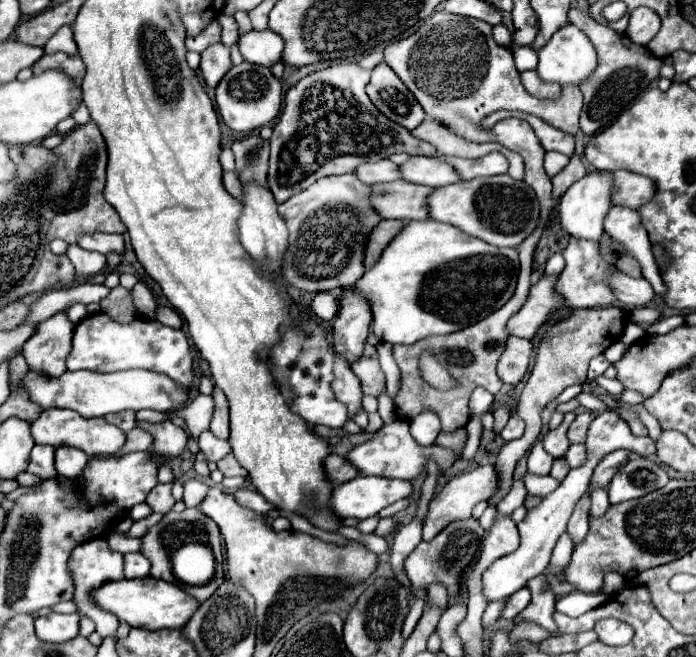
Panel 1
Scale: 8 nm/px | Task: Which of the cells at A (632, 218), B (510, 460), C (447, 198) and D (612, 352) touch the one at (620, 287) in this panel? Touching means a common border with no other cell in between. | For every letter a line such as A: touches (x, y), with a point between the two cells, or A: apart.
A: touches (651, 286)
B: touches (623, 307)
C: apart
D: apart

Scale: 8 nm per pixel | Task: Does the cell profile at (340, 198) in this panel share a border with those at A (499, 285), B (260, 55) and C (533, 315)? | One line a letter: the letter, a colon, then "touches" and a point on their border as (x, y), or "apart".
A: touches (359, 278)
B: apart
C: apart

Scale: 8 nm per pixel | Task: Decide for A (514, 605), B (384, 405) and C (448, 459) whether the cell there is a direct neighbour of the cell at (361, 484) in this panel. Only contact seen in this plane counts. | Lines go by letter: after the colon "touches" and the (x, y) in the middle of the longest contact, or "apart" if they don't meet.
A: apart
B: apart
C: touches (386, 477)

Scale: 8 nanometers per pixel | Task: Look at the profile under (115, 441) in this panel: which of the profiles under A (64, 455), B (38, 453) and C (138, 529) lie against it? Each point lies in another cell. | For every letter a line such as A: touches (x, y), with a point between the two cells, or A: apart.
A: touches (76, 448)
B: touches (45, 444)
C: apart

